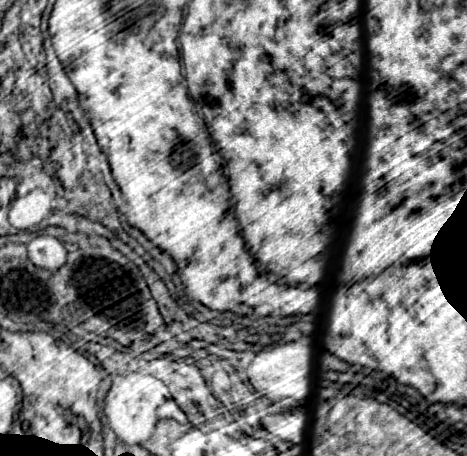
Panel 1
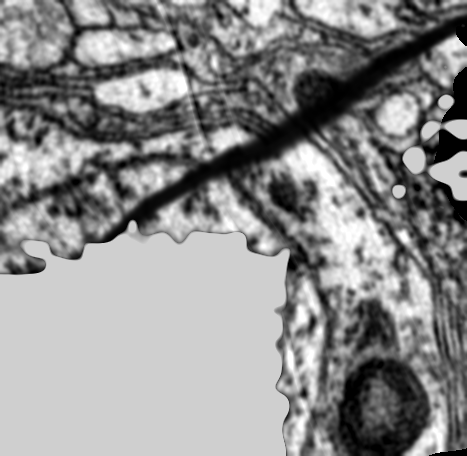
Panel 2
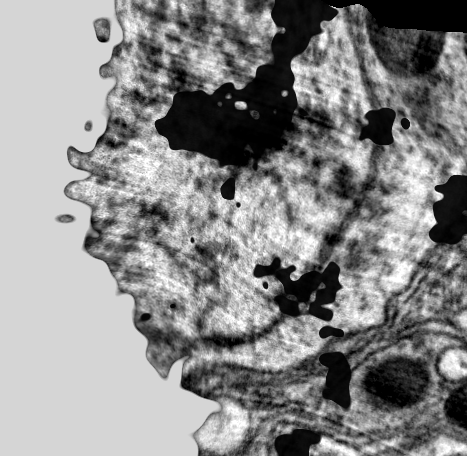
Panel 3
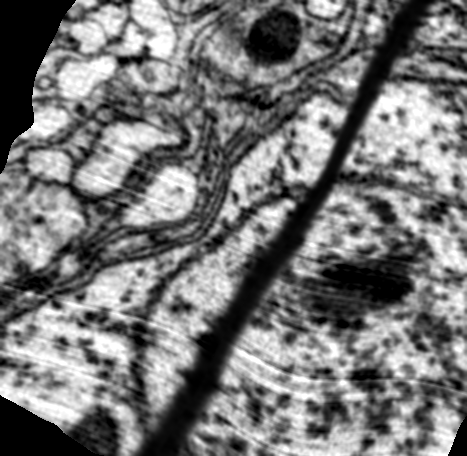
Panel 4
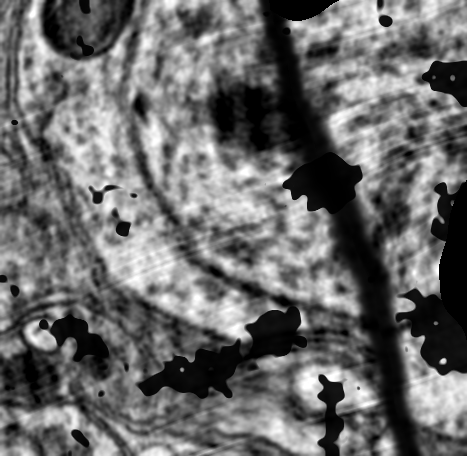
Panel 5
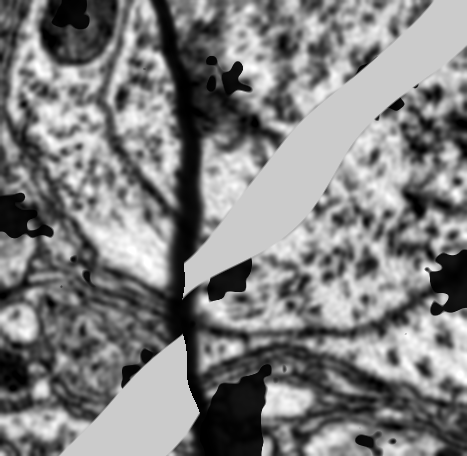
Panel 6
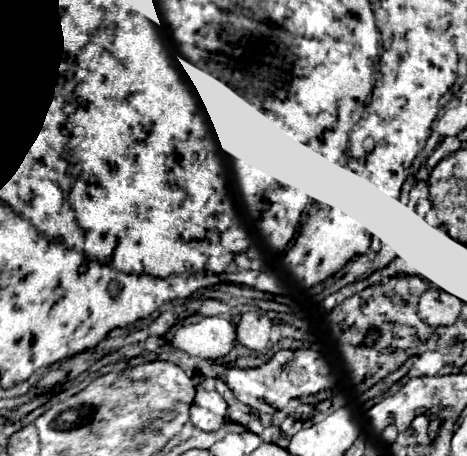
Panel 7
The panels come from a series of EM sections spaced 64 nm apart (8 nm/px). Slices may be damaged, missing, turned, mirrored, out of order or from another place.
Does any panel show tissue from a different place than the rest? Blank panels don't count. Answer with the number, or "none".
none

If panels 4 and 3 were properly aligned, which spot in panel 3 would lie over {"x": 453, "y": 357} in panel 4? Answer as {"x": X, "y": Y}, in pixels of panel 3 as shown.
{"x": 240, "y": 29}

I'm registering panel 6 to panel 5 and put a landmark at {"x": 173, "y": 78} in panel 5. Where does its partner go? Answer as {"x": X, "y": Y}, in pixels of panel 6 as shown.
{"x": 150, "y": 77}

